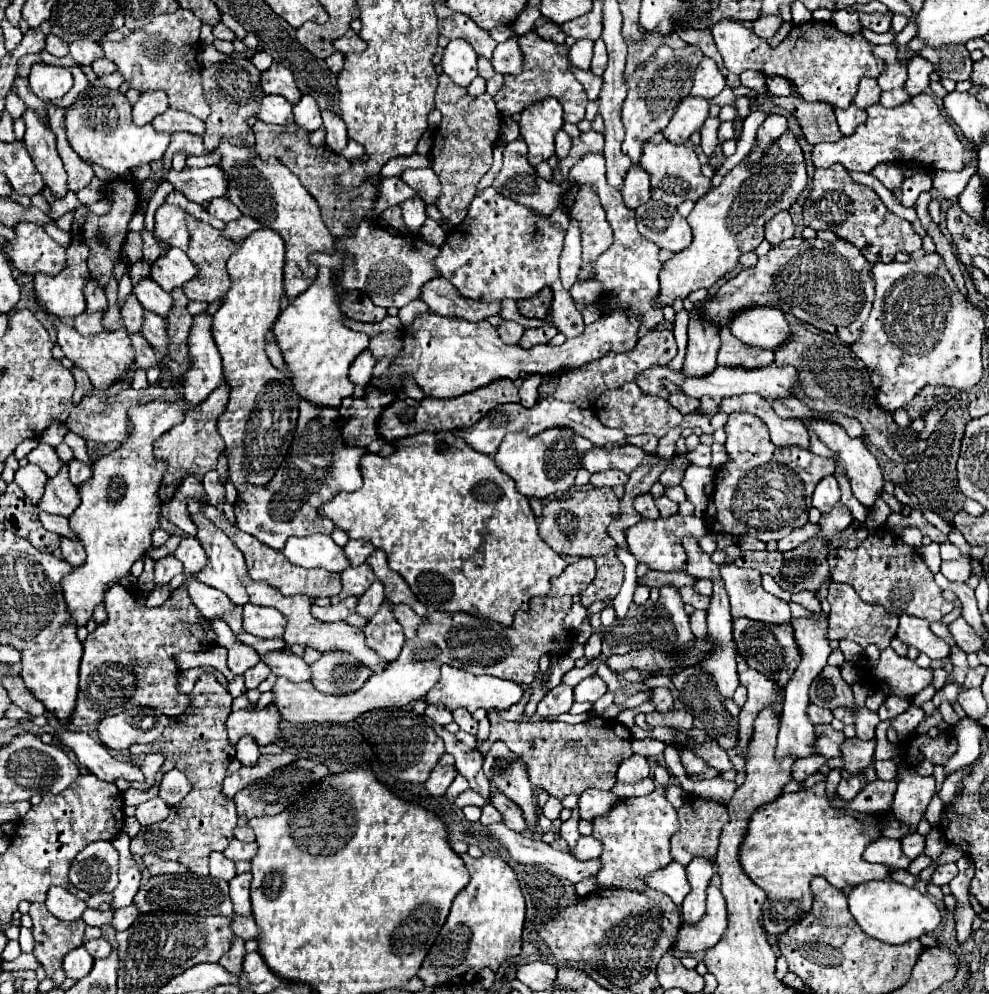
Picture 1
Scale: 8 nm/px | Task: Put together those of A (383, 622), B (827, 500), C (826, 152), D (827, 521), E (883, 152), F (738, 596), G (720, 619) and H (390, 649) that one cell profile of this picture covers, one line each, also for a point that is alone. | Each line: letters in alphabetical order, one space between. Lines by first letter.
A H
B
C E
D
F
G

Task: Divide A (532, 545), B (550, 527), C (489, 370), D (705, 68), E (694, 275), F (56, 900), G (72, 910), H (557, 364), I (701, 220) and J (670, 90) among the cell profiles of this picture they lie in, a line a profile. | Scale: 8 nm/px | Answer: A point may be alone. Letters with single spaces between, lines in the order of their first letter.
A
B
C H
D
E I
F G
J

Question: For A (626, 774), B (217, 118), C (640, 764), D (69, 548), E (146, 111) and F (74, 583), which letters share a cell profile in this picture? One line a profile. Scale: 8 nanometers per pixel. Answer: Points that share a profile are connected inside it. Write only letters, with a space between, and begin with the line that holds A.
A C
B
D
E
F

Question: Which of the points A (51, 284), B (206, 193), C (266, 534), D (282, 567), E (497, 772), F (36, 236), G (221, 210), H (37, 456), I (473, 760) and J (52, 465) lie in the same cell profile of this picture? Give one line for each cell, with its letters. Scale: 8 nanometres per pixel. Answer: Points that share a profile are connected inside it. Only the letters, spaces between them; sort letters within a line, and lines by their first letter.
A
B
C
D
E
F
G
H J
I

